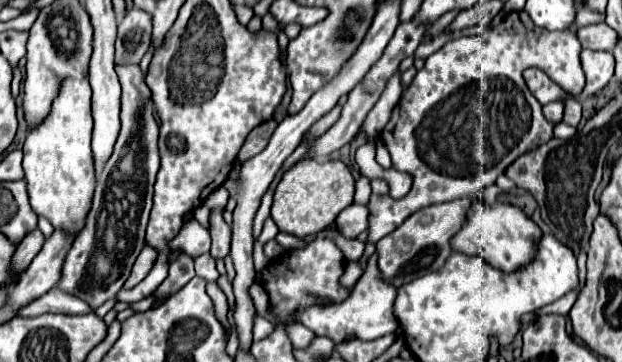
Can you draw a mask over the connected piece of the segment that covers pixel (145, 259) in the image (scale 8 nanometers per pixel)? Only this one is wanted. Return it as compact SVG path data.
M145 245L143 251L139 253L135 265L133 265L133 271L131 271L129 279L125 281L125 289L131 289L133 285L141 283L141 281L147 277L147 273L149 273L153 261L155 261L155 251L153 251L153 247L147 247L147 245Z

